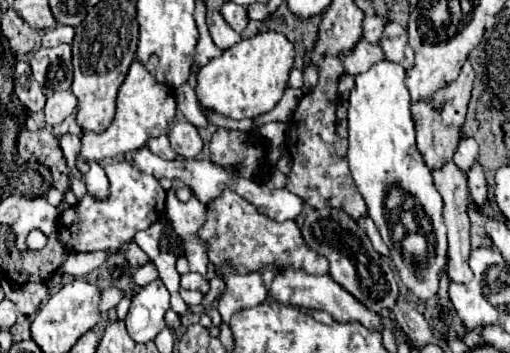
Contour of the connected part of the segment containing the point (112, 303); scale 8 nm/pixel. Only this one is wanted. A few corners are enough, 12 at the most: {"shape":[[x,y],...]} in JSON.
{"shape":[[117,288],[103,290],[99,312],[115,308],[123,294]]}

